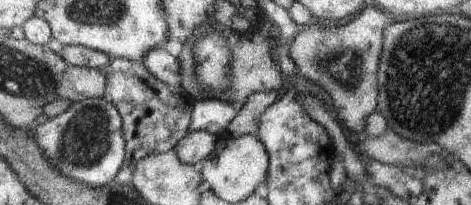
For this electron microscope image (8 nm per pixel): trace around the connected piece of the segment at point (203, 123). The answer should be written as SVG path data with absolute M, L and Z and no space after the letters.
M214 99L192 100L188 130L210 132L217 136L228 131L230 120L236 116L238 106Z

